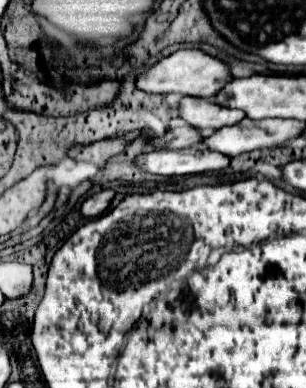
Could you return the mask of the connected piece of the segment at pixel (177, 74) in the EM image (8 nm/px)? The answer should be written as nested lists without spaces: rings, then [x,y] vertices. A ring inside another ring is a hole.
[[[178,50],[170,54],[168,58],[162,58],[152,68],[142,72],[138,76],[136,86],[150,94],[168,94],[178,92],[184,96],[200,96],[200,98],[212,98],[212,94],[218,94],[224,88],[224,82],[232,80],[230,66],[214,56],[204,54],[202,50]]]

